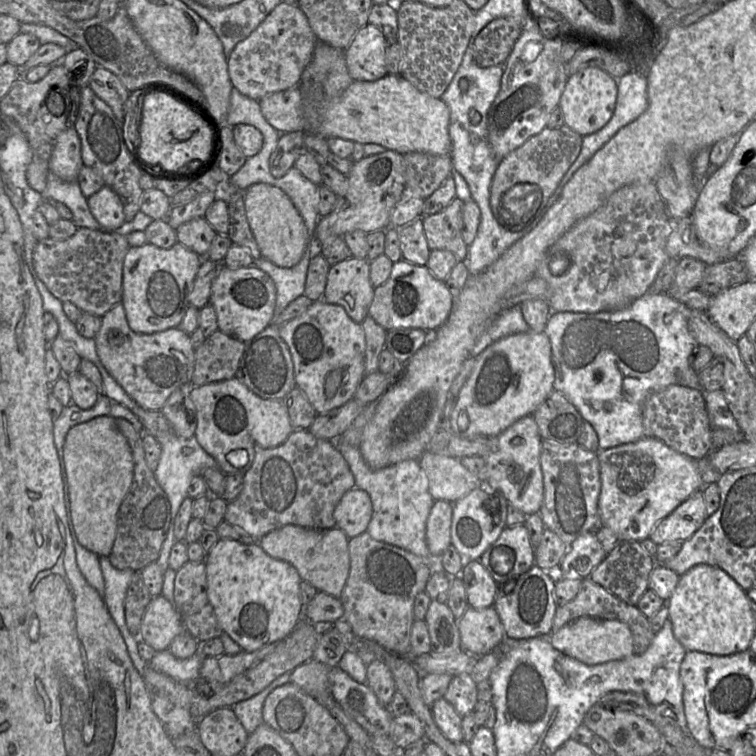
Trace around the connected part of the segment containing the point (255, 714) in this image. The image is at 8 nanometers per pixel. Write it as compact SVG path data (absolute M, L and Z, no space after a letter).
M285 672L258 694L240 701L231 707L248 734L251 734L263 723L263 705L268 694L275 688L289 682L290 674L291 672Z

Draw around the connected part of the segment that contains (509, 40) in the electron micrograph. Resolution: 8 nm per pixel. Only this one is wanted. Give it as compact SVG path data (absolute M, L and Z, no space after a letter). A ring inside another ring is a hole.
M497 18L488 23L477 35L474 42L474 60L481 68L504 64L515 42L522 33L522 25L513 18Z

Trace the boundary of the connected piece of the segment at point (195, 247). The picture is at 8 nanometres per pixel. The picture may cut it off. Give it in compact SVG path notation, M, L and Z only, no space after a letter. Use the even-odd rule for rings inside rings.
M196 217L176 229L177 241L201 257L206 257L216 231L204 217Z

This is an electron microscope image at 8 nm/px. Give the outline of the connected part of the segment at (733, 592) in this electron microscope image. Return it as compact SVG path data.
M698 564L681 575L667 608L674 637L687 651L731 655L747 650L755 636L754 611L746 591L718 567Z

